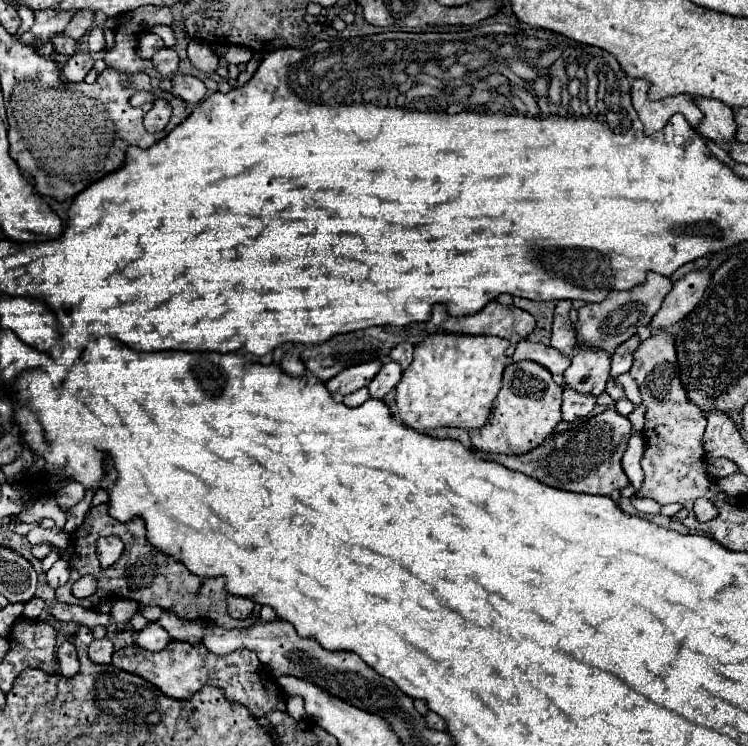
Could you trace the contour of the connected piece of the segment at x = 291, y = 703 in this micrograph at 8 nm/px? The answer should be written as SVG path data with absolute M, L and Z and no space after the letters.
M290 697L286 701L286 711L294 717L294 719L304 719L306 711L304 711L304 701L300 697Z

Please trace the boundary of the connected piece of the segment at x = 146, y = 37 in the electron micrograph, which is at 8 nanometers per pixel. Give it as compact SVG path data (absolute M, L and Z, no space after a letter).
M144 33L140 39L138 39L138 55L142 59L150 59L158 49L162 49L164 43L158 35L154 33Z

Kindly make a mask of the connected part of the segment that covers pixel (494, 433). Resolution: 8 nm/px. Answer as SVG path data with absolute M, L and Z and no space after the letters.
M532 361L510 363L504 369L502 389L494 401L488 423L480 429L468 431L472 447L488 453L526 453L540 445L562 421L560 405L562 387L554 383L550 371L544 371L544 367Z

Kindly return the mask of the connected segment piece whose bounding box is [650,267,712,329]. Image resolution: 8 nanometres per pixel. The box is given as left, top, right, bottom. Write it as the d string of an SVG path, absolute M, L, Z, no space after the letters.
M696 269L686 273L682 279L678 279L672 287L672 291L666 295L660 311L654 315L650 325L654 329L666 329L686 317L702 299L704 289L708 287L712 277L712 271L706 269Z

